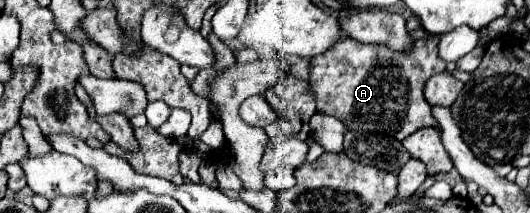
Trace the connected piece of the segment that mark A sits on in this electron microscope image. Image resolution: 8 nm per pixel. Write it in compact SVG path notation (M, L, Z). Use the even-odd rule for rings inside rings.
M342 38L332 52L312 58L310 84L316 92L318 112L338 118L348 130L376 130L404 140L424 126L436 126L436 120L430 114L430 104L424 100L424 84L430 76L444 70L446 62L438 56L436 38L416 40L410 54Z

